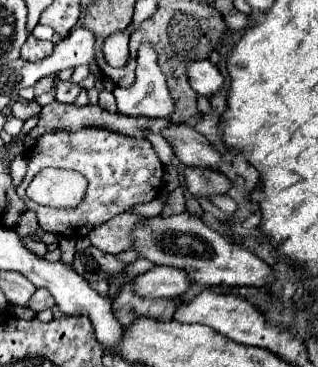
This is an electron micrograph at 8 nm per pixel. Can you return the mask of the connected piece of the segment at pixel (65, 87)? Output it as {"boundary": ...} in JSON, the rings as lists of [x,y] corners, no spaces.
{"boundary":[[[58,81],[58,87],[56,87],[56,99],[60,101],[60,103],[74,103],[74,99],[78,97],[78,93],[80,93],[81,88],[76,87],[76,85],[72,85],[70,81]]]}

